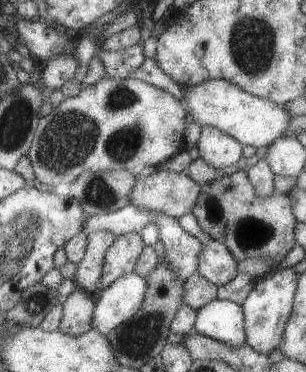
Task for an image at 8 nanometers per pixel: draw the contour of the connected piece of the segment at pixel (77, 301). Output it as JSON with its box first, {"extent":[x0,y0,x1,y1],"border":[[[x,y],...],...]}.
{"extent":[57,288,95,337],"border":[[[75,288],[62,300],[62,316],[57,330],[75,337],[91,329],[91,316],[95,303],[87,292]]]}

